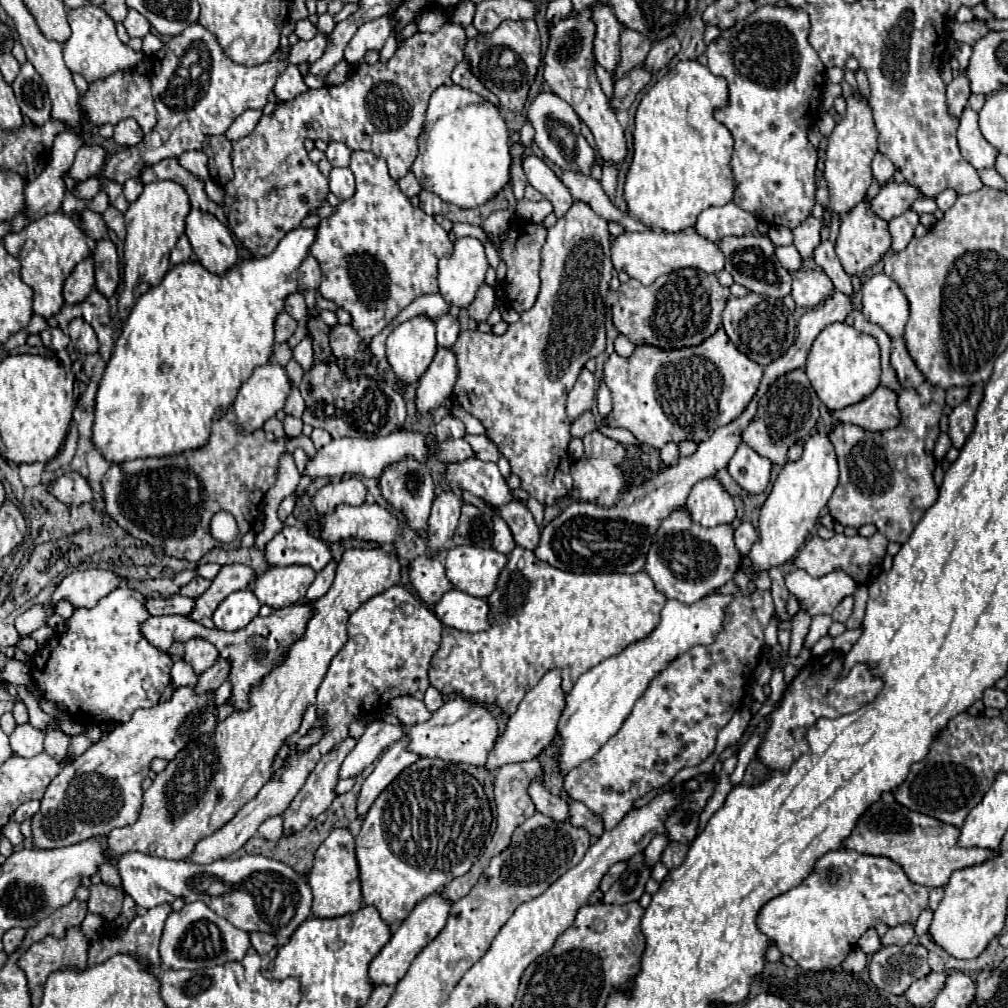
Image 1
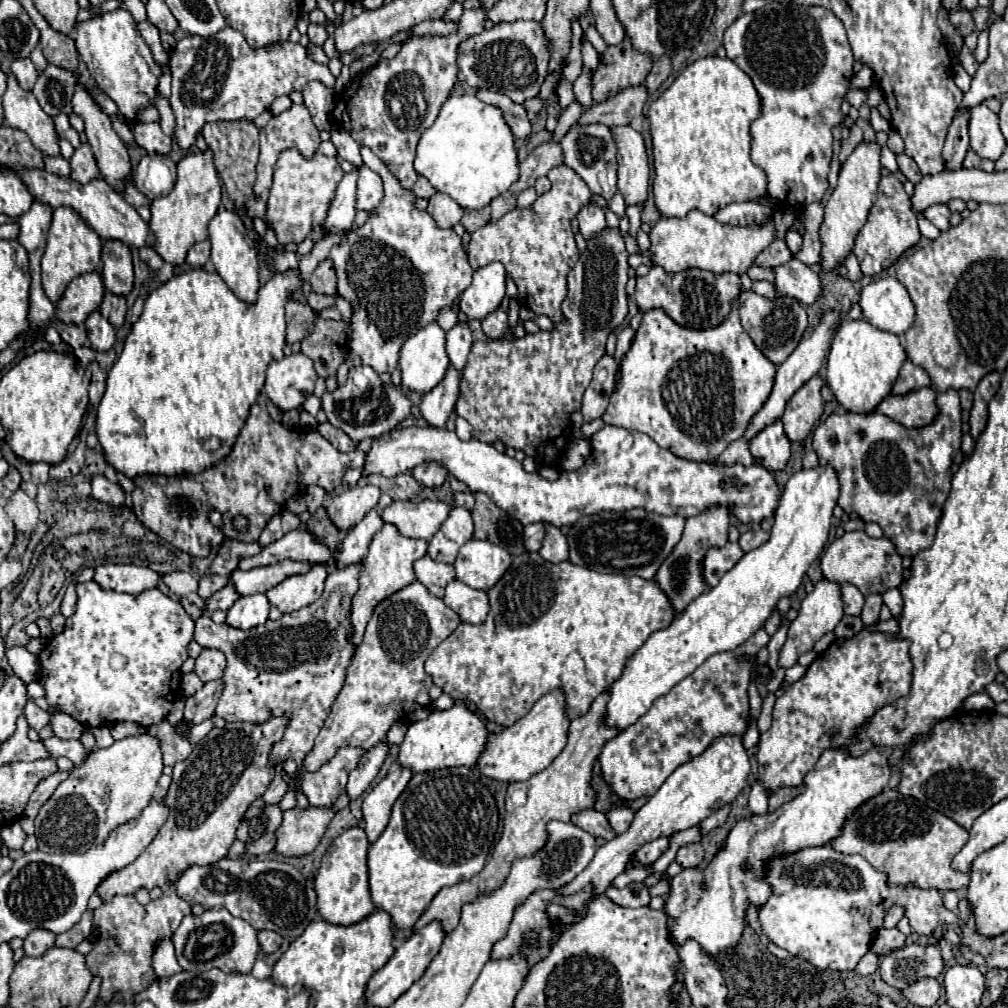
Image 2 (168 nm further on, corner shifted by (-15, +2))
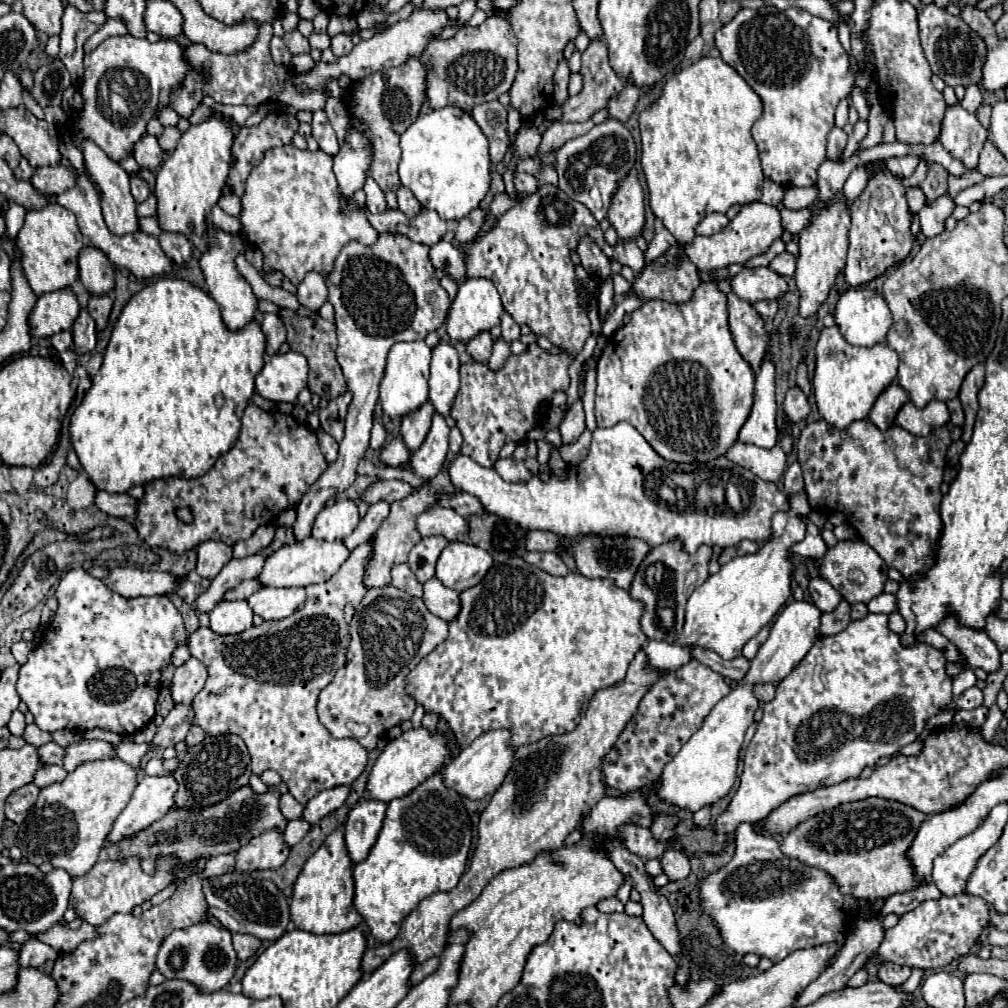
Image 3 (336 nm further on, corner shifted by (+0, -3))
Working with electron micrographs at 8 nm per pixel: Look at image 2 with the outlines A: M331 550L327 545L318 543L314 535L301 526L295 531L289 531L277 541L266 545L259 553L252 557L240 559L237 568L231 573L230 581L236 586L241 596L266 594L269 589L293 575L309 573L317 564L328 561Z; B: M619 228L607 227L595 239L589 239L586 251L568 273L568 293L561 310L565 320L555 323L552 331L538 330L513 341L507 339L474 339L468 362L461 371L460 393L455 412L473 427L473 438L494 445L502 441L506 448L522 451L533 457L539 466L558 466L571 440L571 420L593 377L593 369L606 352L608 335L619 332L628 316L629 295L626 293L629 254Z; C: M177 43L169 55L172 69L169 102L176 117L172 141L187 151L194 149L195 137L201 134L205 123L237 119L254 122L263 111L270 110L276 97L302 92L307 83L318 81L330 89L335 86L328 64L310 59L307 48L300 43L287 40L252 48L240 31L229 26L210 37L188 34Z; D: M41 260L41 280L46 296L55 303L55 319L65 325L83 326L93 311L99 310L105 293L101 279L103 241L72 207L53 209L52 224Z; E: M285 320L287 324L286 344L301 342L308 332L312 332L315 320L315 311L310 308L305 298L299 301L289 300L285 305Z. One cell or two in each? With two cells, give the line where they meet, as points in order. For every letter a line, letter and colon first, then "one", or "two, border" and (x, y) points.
A: two, border (316, 564), (309, 560), (285, 558), (266, 566), (255, 566), (247, 570), (237, 568)
B: one
C: one
D: two, border (99, 271), (88, 271), (76, 276), (65, 287), (56, 303)
E: one

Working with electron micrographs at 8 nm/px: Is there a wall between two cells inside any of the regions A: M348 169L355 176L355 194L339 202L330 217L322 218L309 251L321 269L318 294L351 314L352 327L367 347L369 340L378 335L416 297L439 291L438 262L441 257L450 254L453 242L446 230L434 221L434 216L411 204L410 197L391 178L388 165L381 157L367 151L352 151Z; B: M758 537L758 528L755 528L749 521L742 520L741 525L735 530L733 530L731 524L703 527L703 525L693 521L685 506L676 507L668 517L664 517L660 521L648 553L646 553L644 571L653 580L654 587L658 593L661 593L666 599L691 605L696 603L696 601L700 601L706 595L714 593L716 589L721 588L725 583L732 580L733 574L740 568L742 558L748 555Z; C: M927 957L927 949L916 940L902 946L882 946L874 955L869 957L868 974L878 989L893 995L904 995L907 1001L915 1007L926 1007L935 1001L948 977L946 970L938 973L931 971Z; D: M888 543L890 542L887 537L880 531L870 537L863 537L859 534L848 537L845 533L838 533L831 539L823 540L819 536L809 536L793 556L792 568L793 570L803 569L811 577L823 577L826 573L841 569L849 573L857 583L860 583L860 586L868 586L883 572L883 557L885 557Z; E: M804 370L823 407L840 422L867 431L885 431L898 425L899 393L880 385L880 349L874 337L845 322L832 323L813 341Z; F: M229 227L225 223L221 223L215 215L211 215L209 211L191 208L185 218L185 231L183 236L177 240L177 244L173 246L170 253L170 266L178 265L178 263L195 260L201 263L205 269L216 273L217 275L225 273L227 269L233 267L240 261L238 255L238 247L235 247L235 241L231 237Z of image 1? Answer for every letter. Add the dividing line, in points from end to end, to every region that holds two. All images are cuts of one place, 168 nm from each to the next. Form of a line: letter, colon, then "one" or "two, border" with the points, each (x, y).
A: one
B: two, border (734, 530), (734, 545), (743, 556)
C: two, border (930, 971), (917, 979), (904, 994)
D: one
E: two, border (879, 386), (860, 400), (843, 408), (830, 411)
F: two, border (183, 234), (189, 241), (195, 259)

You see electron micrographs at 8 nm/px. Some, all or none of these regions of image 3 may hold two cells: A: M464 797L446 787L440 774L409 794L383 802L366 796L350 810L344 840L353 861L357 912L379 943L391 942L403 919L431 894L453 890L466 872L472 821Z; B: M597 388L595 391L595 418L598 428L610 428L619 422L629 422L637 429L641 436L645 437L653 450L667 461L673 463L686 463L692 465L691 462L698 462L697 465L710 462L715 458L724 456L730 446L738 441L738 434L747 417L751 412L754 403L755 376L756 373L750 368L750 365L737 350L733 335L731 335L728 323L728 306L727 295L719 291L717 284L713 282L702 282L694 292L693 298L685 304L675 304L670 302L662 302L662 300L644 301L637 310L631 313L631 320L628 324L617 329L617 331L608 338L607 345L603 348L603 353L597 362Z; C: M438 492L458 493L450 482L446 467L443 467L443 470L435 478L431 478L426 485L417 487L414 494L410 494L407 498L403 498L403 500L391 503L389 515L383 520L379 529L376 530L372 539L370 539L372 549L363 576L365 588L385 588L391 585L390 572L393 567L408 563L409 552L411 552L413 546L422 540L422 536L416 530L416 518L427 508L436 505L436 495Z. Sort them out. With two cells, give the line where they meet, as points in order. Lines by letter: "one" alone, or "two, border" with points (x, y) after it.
A: two, border (388, 803), (376, 839), (365, 857), (354, 863)
B: one
C: one

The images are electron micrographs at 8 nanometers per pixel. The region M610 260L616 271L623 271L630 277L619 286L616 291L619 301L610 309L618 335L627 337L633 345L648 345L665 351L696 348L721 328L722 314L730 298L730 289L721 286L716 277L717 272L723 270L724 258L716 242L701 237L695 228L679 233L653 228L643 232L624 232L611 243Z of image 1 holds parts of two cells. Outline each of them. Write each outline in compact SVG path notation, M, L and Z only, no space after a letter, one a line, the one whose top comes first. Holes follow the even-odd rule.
M653 228L643 232L624 232L611 243L610 260L616 271L627 273L627 276L639 281L643 286L652 285L657 278L684 268L717 274L724 266L724 258L716 242L701 237L695 228L687 228L679 233L668 233Z
M684 268L657 278L649 286L643 286L632 278L626 283L621 283L616 291L619 301L610 308L611 319L618 335L627 337L633 345L648 345L650 348L665 351L698 347L721 328L722 314L730 298L730 289L721 286L717 278L713 273L705 273L695 268Z

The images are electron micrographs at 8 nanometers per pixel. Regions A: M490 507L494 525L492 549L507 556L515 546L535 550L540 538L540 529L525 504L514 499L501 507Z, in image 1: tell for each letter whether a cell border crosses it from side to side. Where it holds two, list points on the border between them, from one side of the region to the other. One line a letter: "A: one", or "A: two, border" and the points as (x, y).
A: two, border (493, 515), (497, 515), (506, 524), (516, 545)

